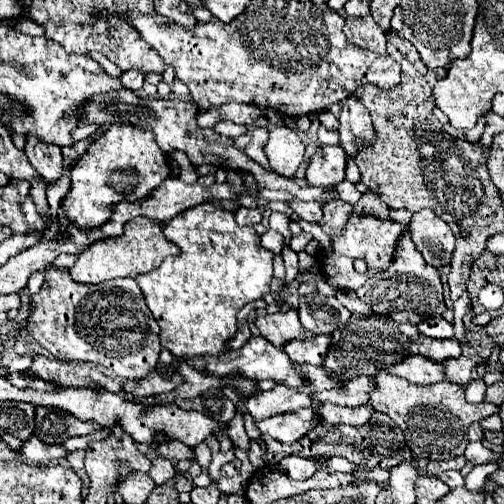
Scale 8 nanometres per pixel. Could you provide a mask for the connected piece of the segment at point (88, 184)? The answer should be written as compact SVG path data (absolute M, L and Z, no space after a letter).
M110 125L110 129L72 167L72 187L62 201L62 211L76 227L100 227L114 213L116 203L136 201L150 195L168 175L164 151L156 145L154 133L134 125Z

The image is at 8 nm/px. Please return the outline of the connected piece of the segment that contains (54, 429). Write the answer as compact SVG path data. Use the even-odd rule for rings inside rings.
M36 407L36 437L50 445L60 445L64 439L76 435L90 435L100 431L100 425L84 423L74 415L58 409L58 407Z

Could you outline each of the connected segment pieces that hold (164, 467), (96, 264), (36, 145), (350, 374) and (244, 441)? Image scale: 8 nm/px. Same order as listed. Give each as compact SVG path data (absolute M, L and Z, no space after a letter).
M154 457L148 475L152 477L152 481L154 481L156 485L164 485L166 481L174 479L176 469L174 469L174 465L172 465L168 459L164 459L164 457Z
M134 217L126 221L124 233L120 237L108 237L92 243L80 255L76 265L70 269L70 277L78 283L102 283L116 277L136 277L148 271L154 271L166 257L176 257L180 249L168 241L162 233L164 225L160 221L152 221L148 217Z
M26 133L26 147L24 153L28 155L28 161L34 165L34 169L46 179L56 181L62 173L62 153L58 145L42 141L34 133Z
M352 315L346 325L340 325L332 333L332 345L330 353L326 357L324 369L330 369L334 373L346 373L346 381L356 379L358 375L374 375L380 369L386 369L392 363L402 361L406 355L420 353L430 357L432 361L444 361L450 357L462 355L462 343L456 339L430 339L422 337L414 325L396 325L396 321L390 321L390 317L382 315Z
M238 411L238 415L232 419L228 437L230 437L230 441L232 441L234 445L240 445L244 451L250 449L250 439L248 439L248 435L244 433L244 417L242 417L242 411Z

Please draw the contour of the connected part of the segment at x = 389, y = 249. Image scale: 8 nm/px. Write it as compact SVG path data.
M352 213L348 217L344 233L342 235L332 235L330 237L330 241L332 241L330 249L324 251L322 257L320 257L320 269L322 269L322 275L324 275L326 283L336 289L336 279L340 279L342 289L356 291L358 287L364 285L366 275L356 273L354 261L364 259L366 265L368 265L368 273L386 271L388 265L394 261L394 249L396 249L396 243L398 243L398 239L400 239L400 235L404 231L406 231L404 223L380 221L380 219L372 217L372 215L356 215L356 213Z

